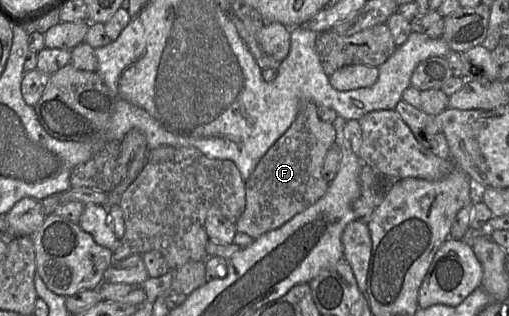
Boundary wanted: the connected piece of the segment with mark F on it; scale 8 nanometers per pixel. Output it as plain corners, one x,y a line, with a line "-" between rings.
303,102
290,127
262,156
246,180
246,205
236,222
237,231
244,232
255,240
264,233
279,228
318,201
331,183
324,179
322,169
336,136
333,123
320,118
318,105

